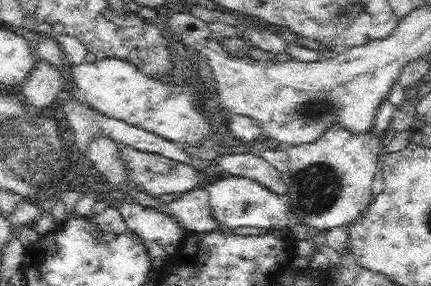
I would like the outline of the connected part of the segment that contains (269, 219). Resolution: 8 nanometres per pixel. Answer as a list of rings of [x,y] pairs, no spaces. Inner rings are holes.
[[[218,171],[205,187],[216,216],[224,230],[238,227],[261,227],[266,230],[281,230],[290,226],[287,197],[272,191],[259,181],[242,175]]]

